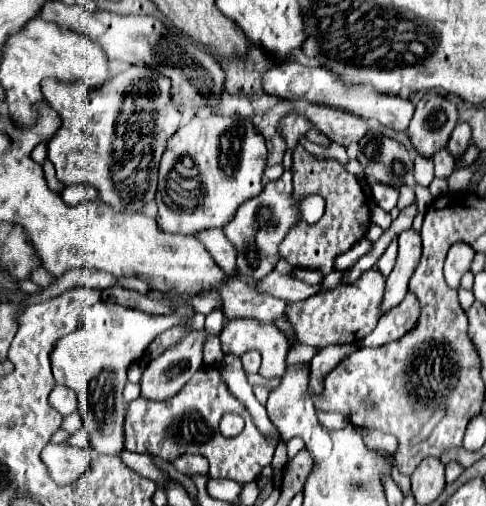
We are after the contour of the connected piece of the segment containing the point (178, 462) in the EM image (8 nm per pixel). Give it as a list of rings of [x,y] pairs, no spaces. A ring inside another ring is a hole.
[[[178,455],[174,457],[172,465],[184,473],[184,475],[194,475],[194,473],[208,473],[208,461],[204,461],[204,457],[200,455]]]

